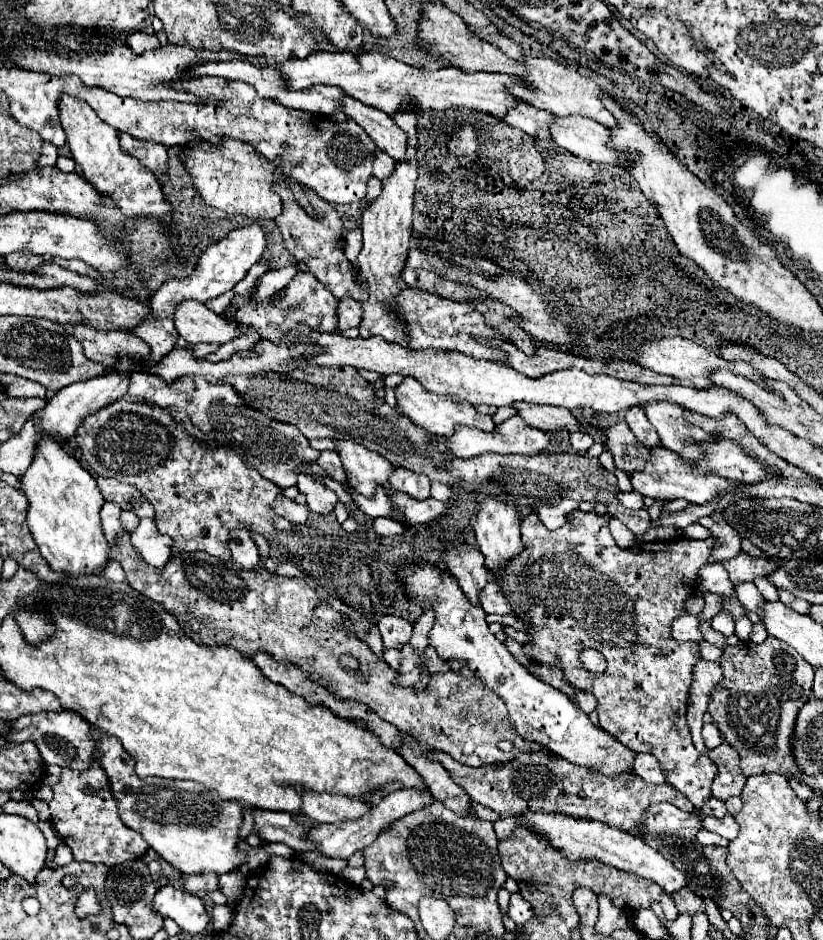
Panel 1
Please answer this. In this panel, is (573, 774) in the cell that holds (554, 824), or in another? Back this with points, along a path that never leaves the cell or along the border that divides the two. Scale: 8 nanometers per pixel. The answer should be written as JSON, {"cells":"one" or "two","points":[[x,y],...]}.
{"cells":"two","points":[[521,817],[524,815],[524,812],[547,812],[550,814],[559,812],[563,815],[574,816],[577,819],[599,820]]}

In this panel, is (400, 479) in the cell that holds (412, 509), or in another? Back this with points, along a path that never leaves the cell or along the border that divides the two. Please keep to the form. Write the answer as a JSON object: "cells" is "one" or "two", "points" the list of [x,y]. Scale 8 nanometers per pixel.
{"cells":"two","points":[[392,490],[407,493],[407,495],[410,495],[412,498],[418,499],[419,501],[424,501],[425,499],[431,498]]}

